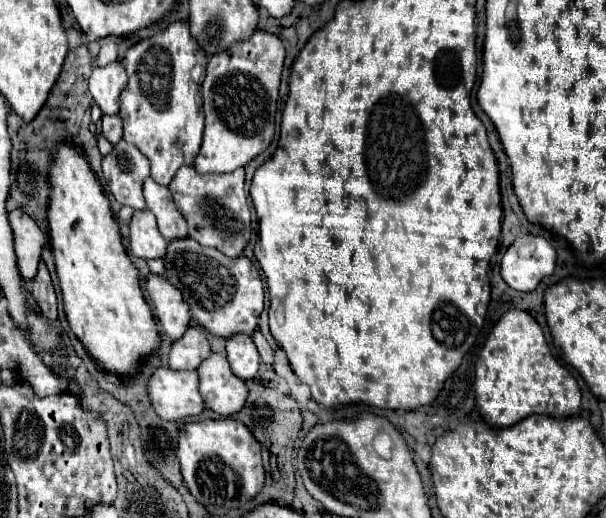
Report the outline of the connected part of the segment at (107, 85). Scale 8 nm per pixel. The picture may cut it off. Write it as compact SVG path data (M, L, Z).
M119 61L95 67L89 77L89 93L105 115L119 113L119 97L127 87L127 73Z

